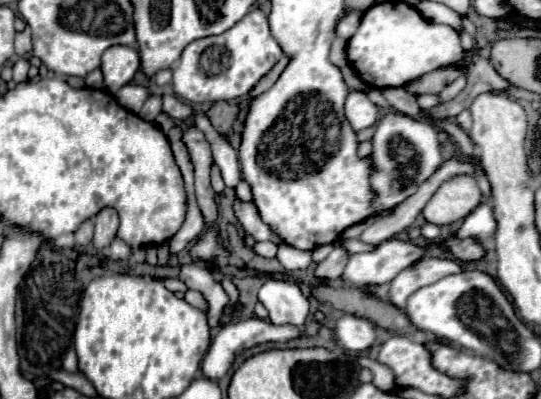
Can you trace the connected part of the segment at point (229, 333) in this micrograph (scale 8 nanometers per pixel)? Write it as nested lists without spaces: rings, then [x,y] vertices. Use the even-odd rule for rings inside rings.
[[[321,310],[313,312],[313,320],[303,324],[303,326],[291,326],[291,324],[285,324],[285,326],[275,326],[267,320],[261,320],[261,318],[247,318],[247,320],[235,320],[233,324],[225,326],[219,330],[219,334],[211,340],[211,346],[201,362],[201,370],[207,378],[211,380],[219,380],[227,374],[227,370],[231,368],[231,364],[235,362],[235,358],[239,354],[243,354],[245,350],[257,346],[257,344],[265,344],[265,342],[289,342],[289,340],[295,340],[295,338],[305,338],[305,336],[315,336],[321,328],[325,320],[325,314]]]

